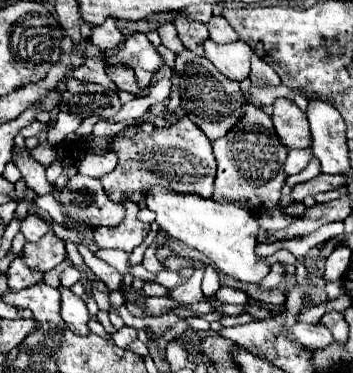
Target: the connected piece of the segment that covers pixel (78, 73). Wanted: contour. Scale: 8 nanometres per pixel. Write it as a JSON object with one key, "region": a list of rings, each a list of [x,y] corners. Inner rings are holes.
{"region":[[[92,56],[92,58],[86,58],[82,66],[74,68],[72,70],[72,76],[76,80],[82,80],[82,82],[94,82],[94,84],[100,84],[104,86],[106,90],[118,90],[116,84],[108,78],[106,74],[106,62],[102,56]]]}

